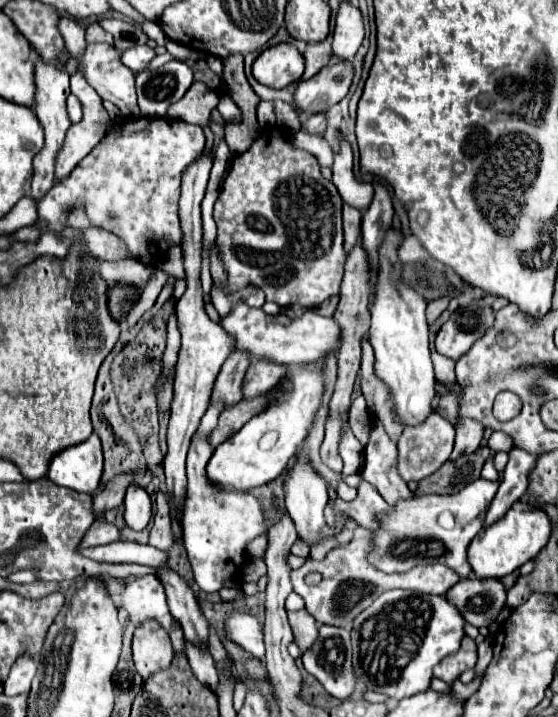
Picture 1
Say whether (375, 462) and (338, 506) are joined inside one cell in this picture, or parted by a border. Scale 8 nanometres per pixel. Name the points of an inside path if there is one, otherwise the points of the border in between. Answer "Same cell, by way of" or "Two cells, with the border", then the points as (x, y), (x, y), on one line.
Two cells, with the border (362, 480), (368, 481), (373, 487), (376, 487), (376, 490), (390, 507)

